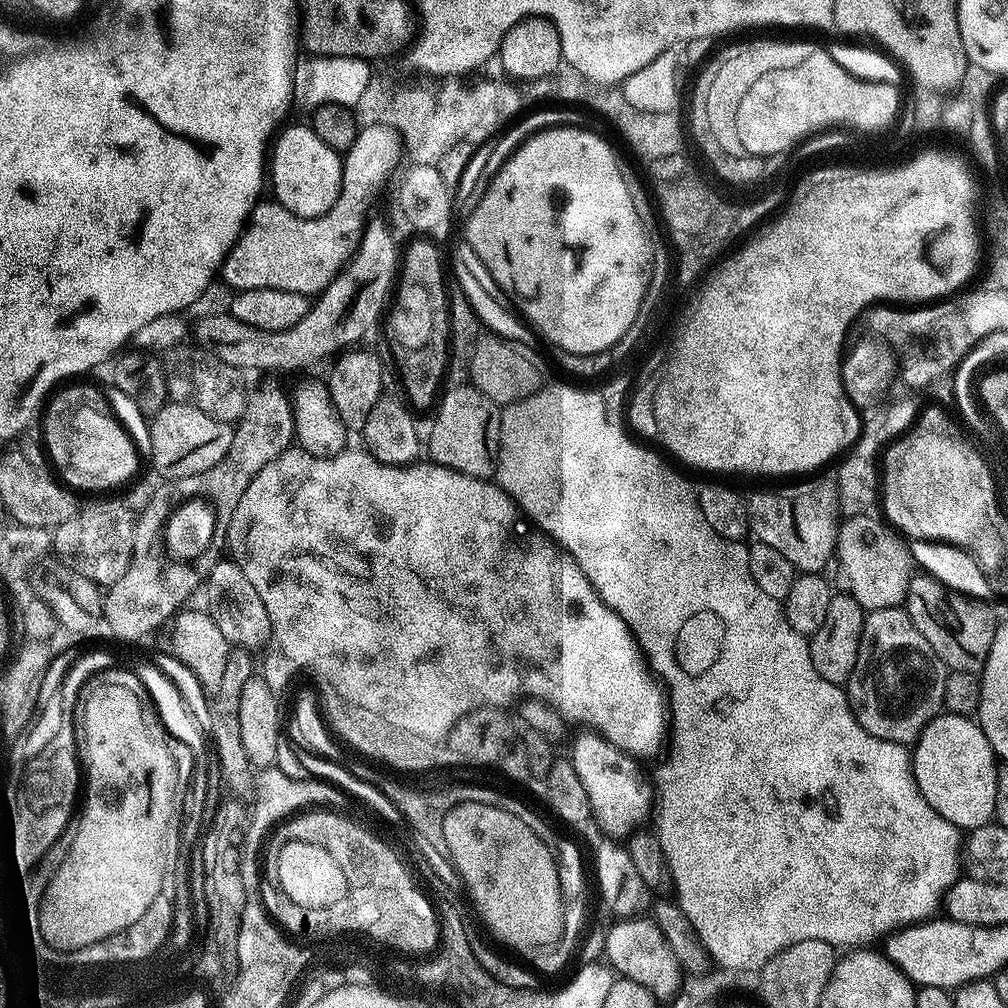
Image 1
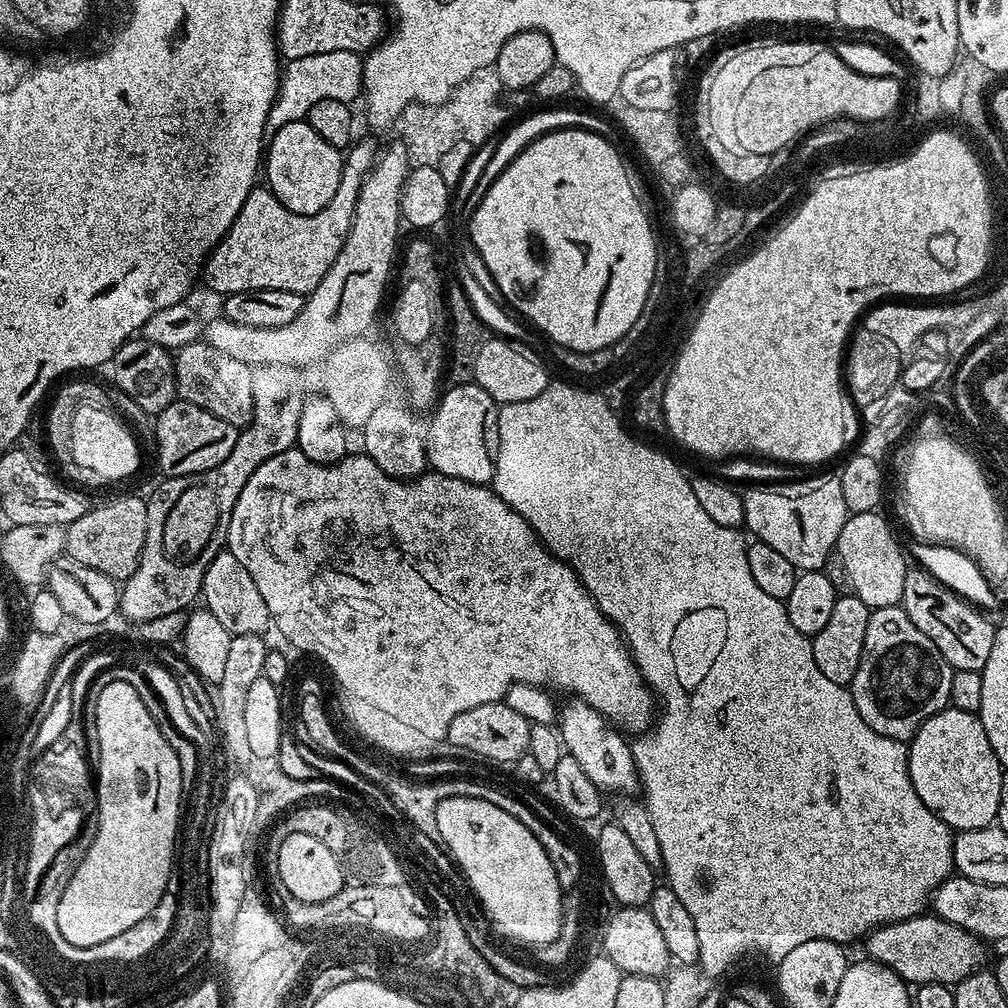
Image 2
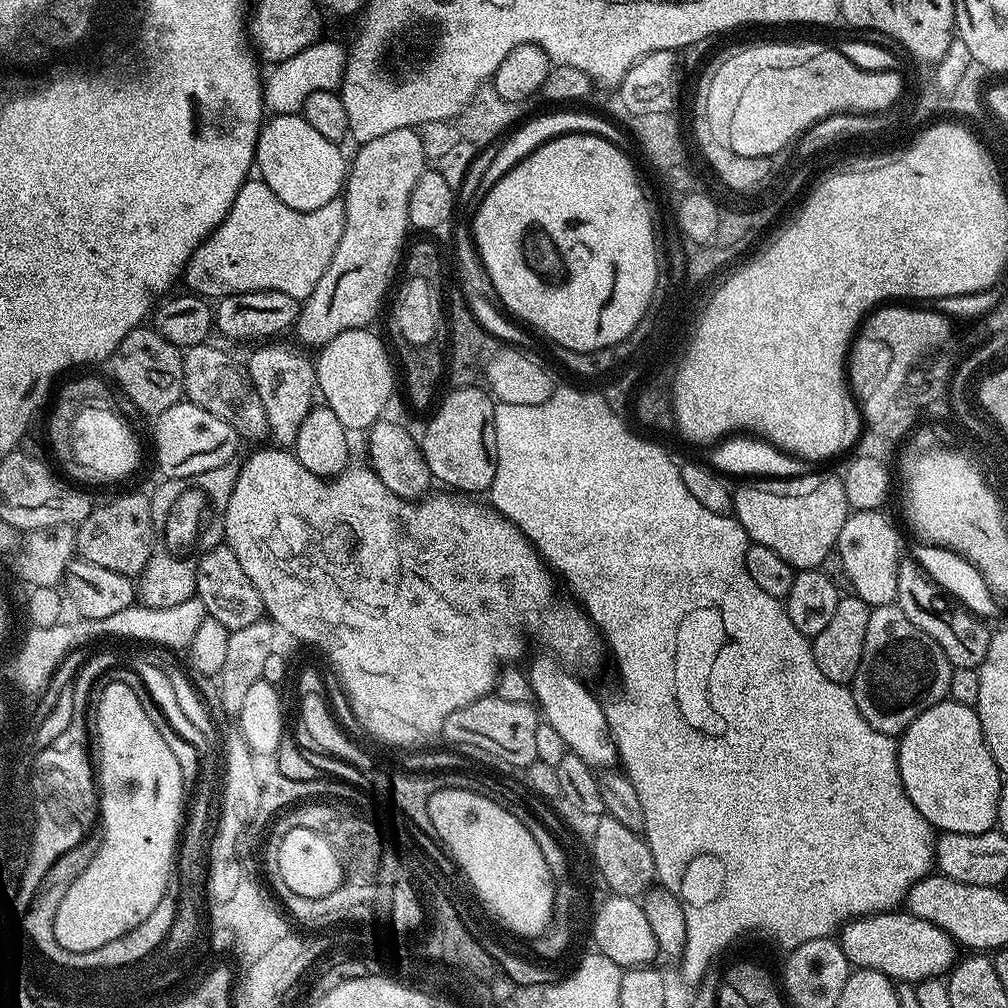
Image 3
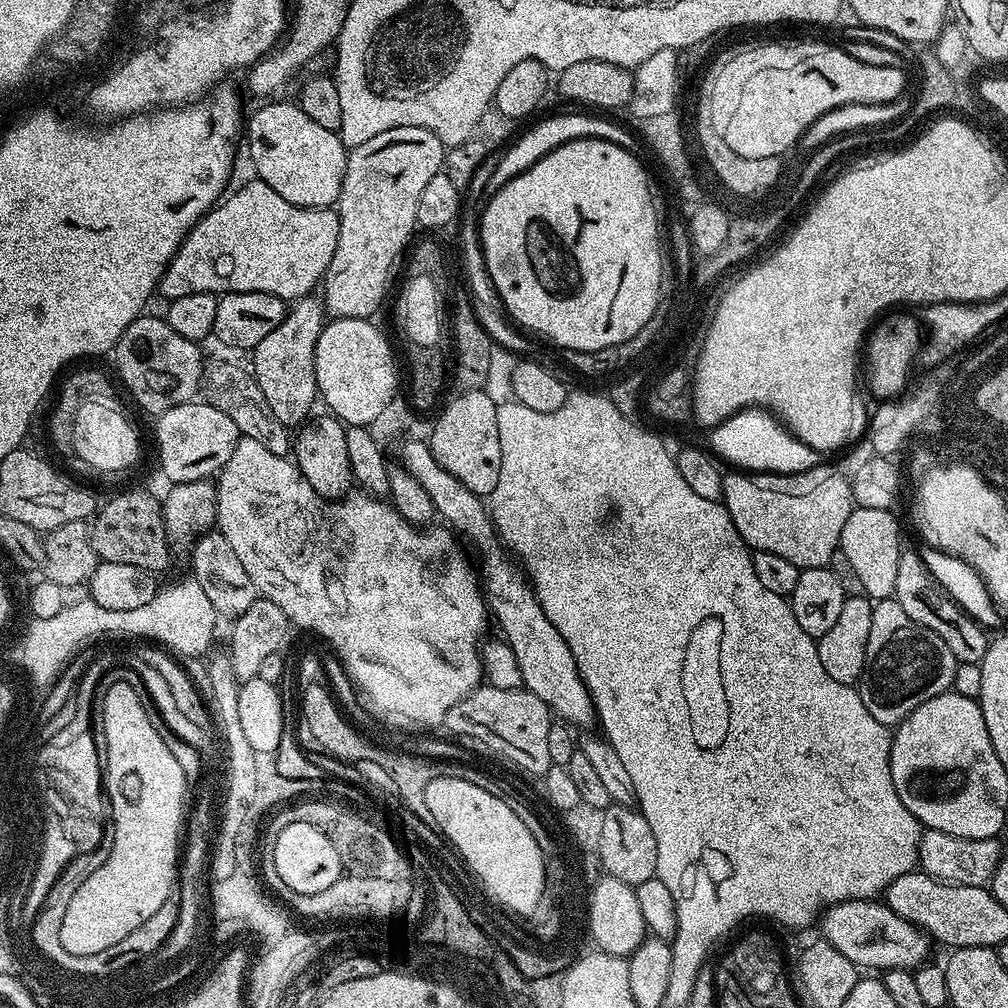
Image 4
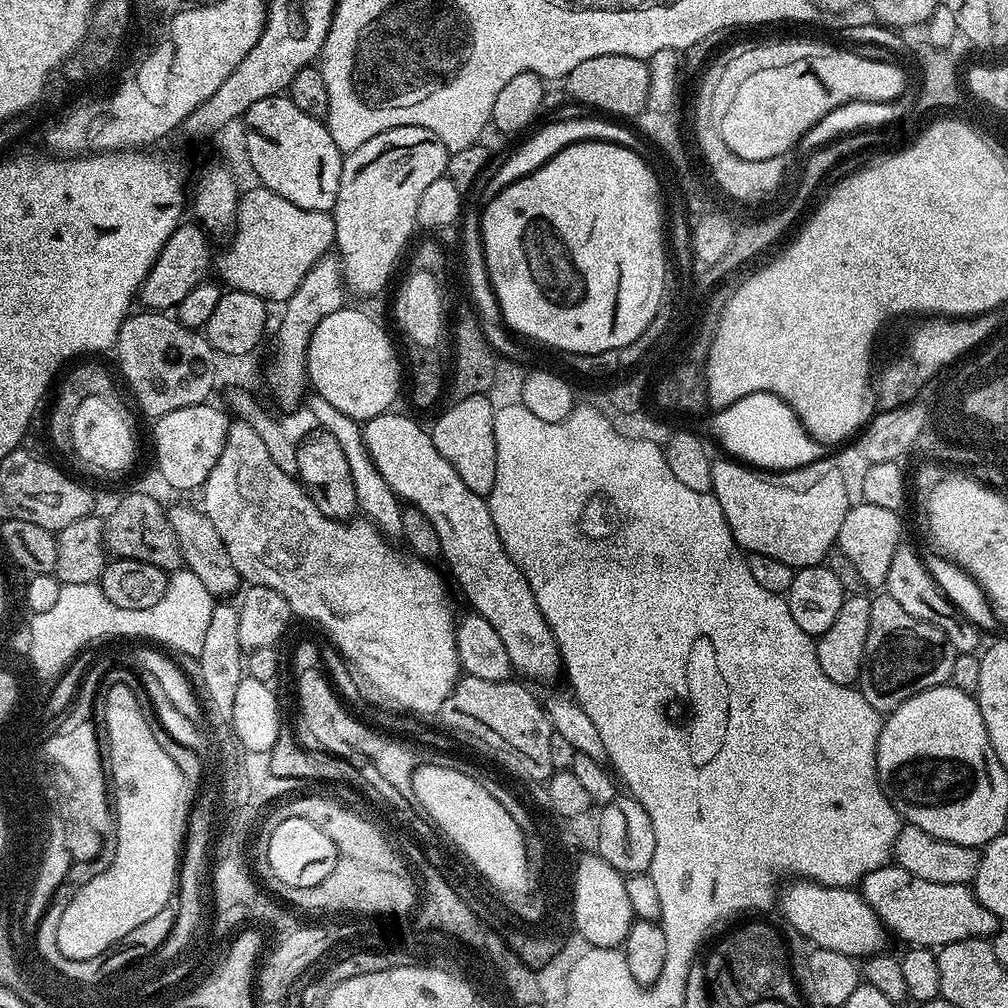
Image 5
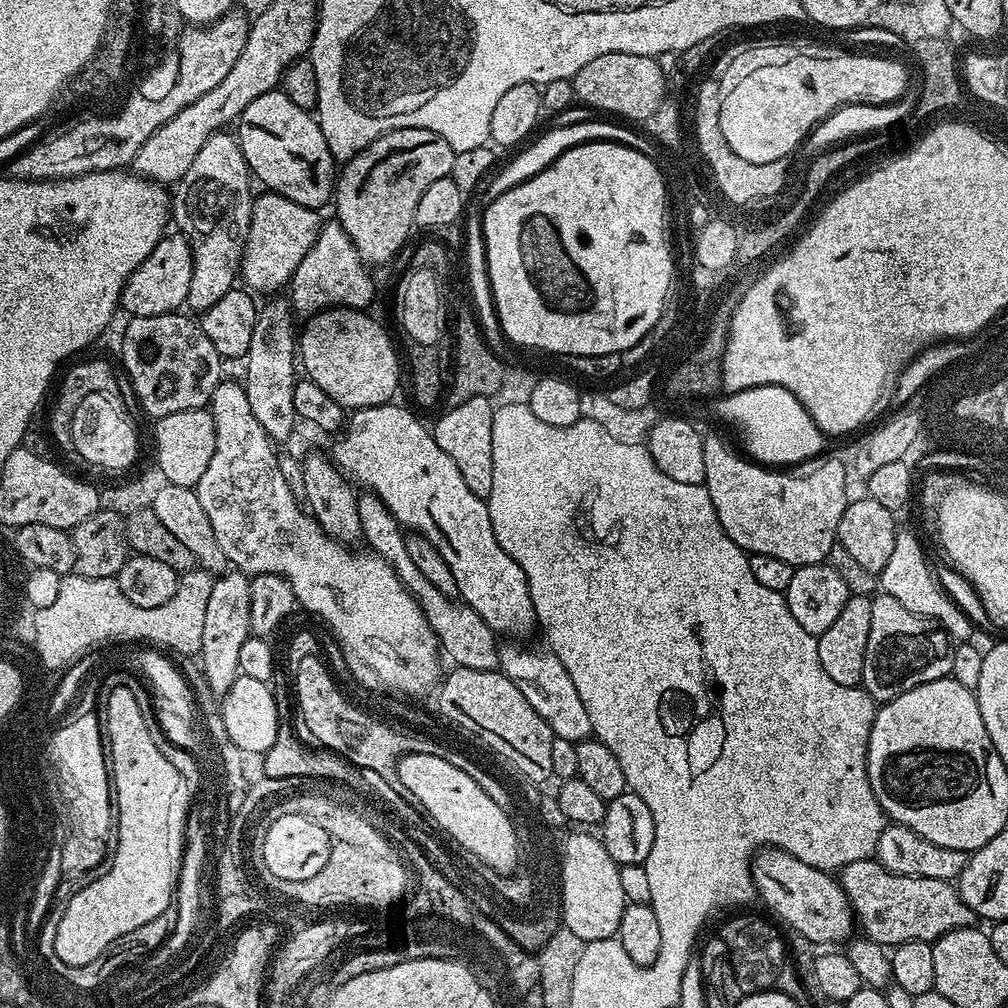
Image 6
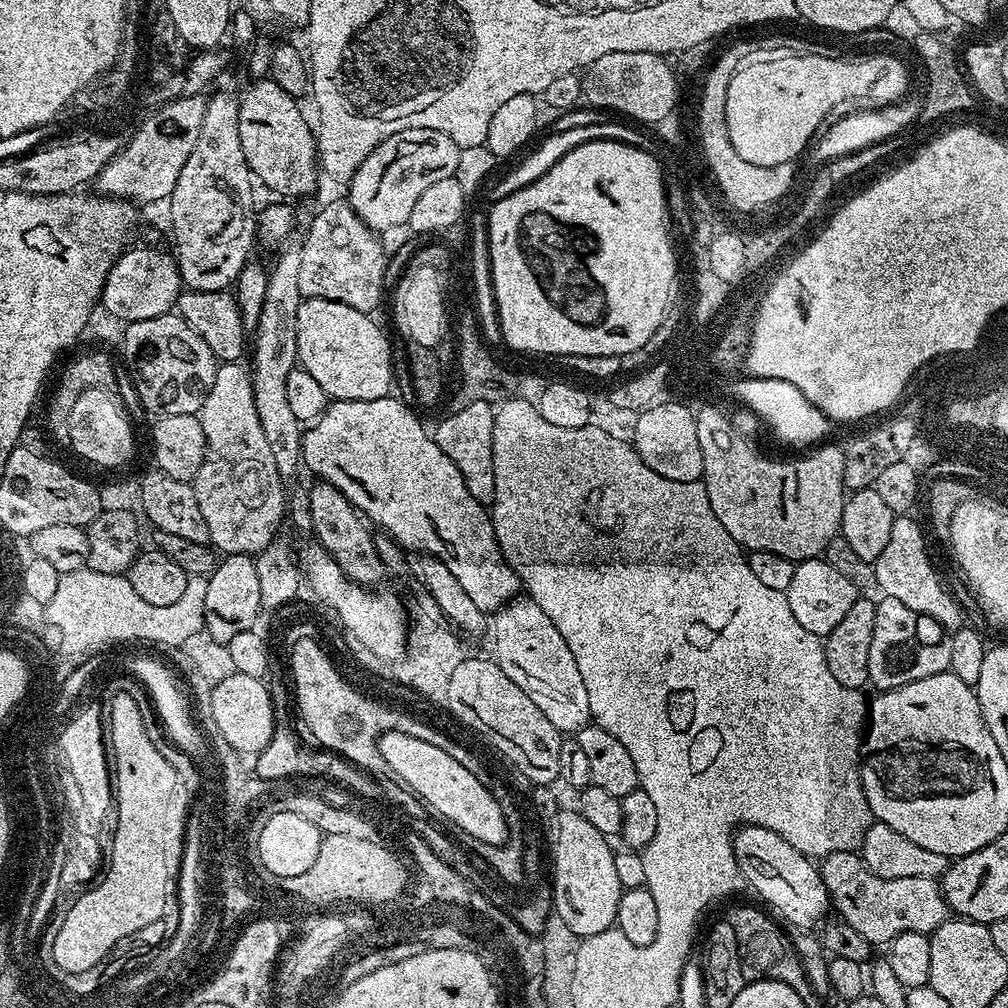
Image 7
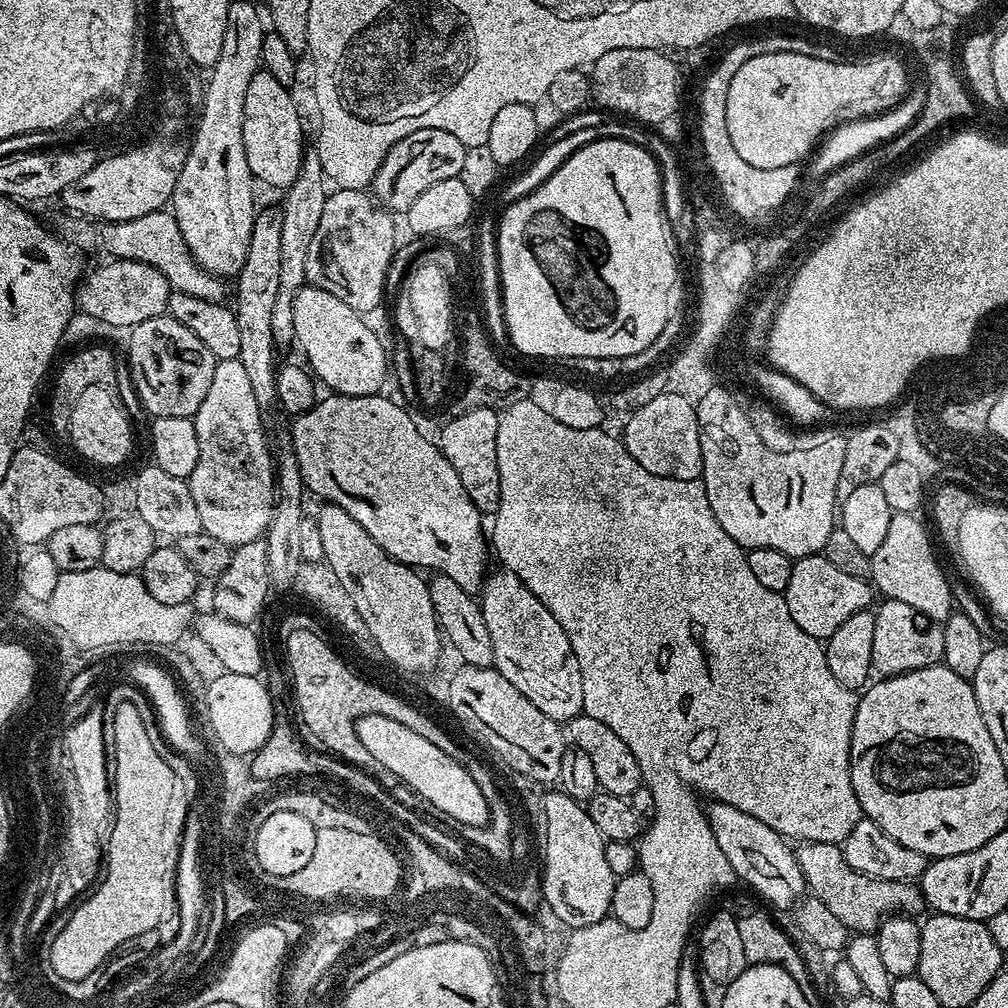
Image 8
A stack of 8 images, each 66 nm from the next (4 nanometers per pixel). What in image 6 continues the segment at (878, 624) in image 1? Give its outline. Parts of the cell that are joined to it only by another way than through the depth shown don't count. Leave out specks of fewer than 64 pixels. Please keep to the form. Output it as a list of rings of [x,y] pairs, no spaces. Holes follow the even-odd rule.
[[[873,595],[862,687],[873,700],[883,702],[906,694],[906,690],[914,690],[914,686],[945,679],[952,671],[953,647],[948,633],[935,620],[906,610],[898,598]]]

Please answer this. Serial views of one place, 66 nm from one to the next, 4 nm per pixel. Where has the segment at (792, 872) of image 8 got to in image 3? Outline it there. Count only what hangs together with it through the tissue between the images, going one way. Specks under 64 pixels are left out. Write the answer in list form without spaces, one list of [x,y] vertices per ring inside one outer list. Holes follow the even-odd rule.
[[[907,910],[855,917],[839,929],[838,943],[849,965],[878,970],[894,982],[919,982],[943,977],[958,959],[958,945],[946,930]]]

